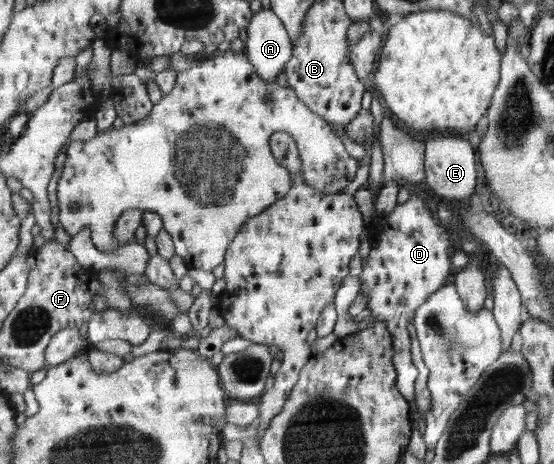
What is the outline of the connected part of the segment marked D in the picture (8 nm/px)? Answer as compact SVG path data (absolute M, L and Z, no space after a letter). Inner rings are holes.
M412 195L403 204L398 204L390 214L388 235L378 237L377 246L371 248L370 257L362 265L362 272L359 275L362 280L361 293L367 297L367 309L371 311L373 323L387 321L389 330L393 334L393 344L396 349L393 363L397 368L397 386L408 401L416 399L416 379L418 379L418 367L412 361L412 334L409 325L423 302L451 282L452 273L455 272L450 259L452 252L452 239L444 229L444 225L440 225L434 219L434 215L428 209L428 203L422 197Z

